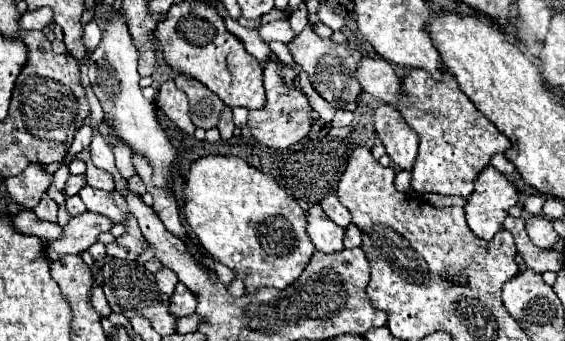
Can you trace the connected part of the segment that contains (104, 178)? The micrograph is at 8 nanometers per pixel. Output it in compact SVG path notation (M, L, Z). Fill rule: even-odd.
M89 147L80 152L80 154L77 154L76 158L82 159L86 162L87 169L85 174L87 177L87 183L90 186L107 192L112 192L114 190L115 181L113 176L110 173L94 166Z

